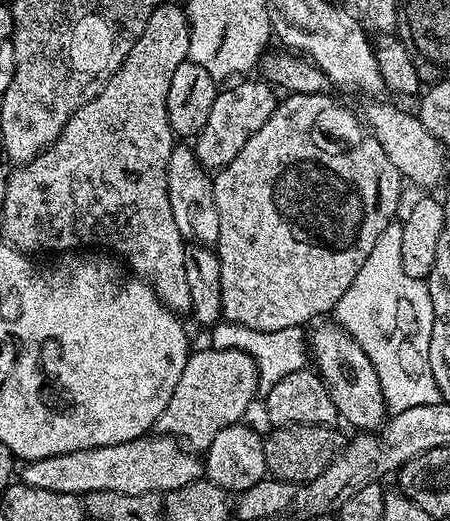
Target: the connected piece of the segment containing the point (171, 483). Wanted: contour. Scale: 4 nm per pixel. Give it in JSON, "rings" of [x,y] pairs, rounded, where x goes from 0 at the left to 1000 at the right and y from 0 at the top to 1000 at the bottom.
{"rings":[[[336,831],[316,843],[298,843],[269,854],[180,862],[171,869],[91,877],[53,887],[47,896],[47,925],[73,931],[78,939],[109,939],[118,946],[162,946],[178,954],[218,942],[369,946],[453,917],[453,891],[433,881],[440,879],[409,864],[380,837]]]}

